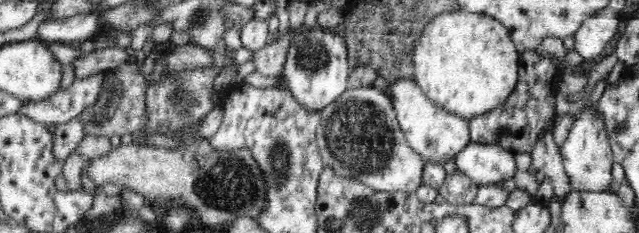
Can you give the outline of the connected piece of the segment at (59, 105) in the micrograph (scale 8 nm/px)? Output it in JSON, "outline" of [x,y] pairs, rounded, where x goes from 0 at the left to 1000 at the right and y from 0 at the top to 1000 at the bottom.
{"outline":[[[164,305],[117,335],[111,369],[91,386],[78,425],[42,433],[31,481],[70,541],[103,528],[153,433],[153,408],[160,399],[169,326],[171,313]]]}

